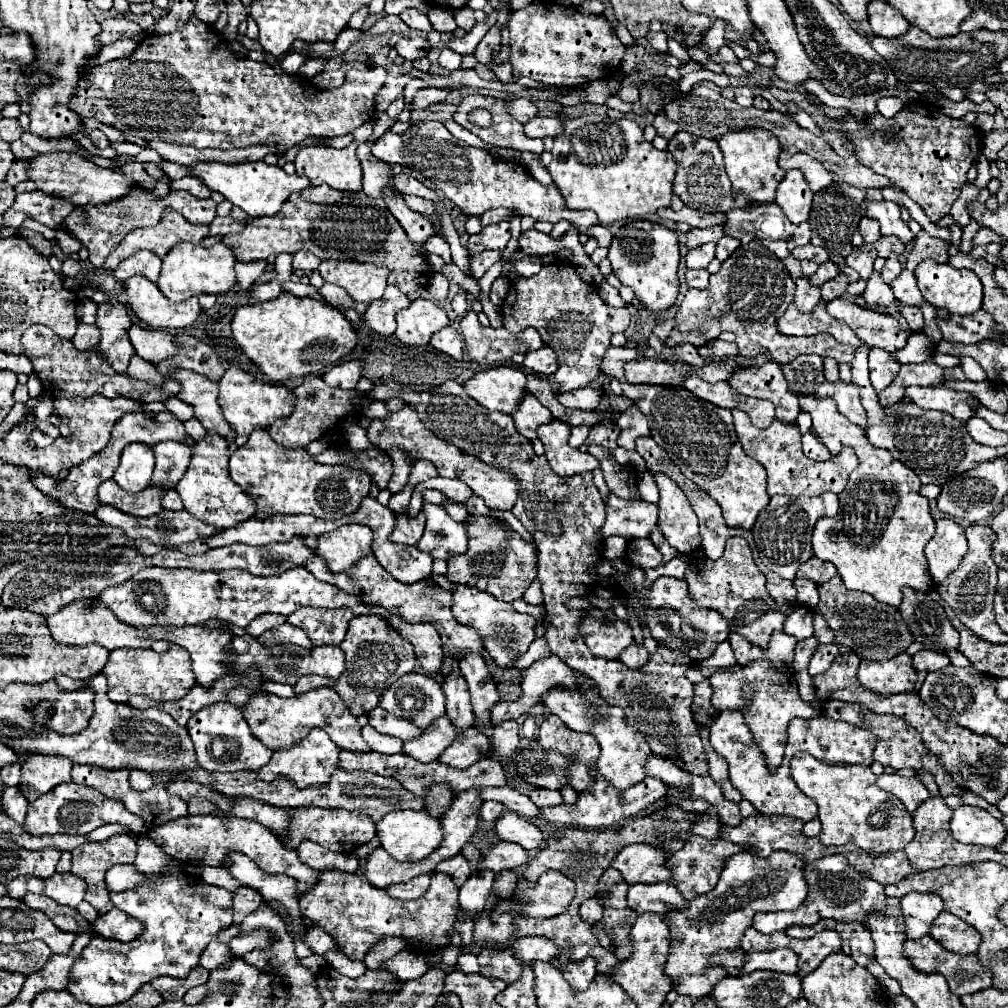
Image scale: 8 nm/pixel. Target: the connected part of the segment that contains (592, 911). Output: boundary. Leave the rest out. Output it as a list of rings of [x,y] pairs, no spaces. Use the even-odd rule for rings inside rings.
[[[590,898],[590,900],[582,902],[582,906],[580,906],[580,918],[588,924],[600,922],[602,914],[604,914],[604,906],[596,898]]]

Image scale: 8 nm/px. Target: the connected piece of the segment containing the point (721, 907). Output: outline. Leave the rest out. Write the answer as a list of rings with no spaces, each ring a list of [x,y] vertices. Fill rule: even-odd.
[[[740,850],[724,860],[720,880],[710,892],[690,900],[684,910],[666,912],[664,920],[670,930],[670,954],[664,964],[664,974],[674,982],[674,990],[694,1000],[708,996],[714,986],[728,976],[726,968],[710,964],[714,952],[740,950],[740,936],[752,924],[754,914],[796,910],[806,900],[808,886],[802,868],[804,862],[786,850],[776,850],[768,858],[760,858],[750,850]]]

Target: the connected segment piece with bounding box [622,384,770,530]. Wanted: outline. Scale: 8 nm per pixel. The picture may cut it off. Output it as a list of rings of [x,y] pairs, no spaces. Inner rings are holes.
[[[622,384],[622,392],[644,412],[650,422],[650,436],[668,452],[680,472],[720,504],[726,524],[750,530],[770,496],[766,494],[764,466],[740,448],[730,410],[708,404],[680,386]]]

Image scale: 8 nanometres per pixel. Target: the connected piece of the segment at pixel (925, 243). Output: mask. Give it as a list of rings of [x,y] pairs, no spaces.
[[[924,230],[914,238],[912,242],[912,248],[906,256],[906,262],[904,262],[904,268],[914,272],[916,266],[922,262],[922,260],[934,260],[934,262],[946,262],[948,260],[948,244],[940,238],[932,238],[928,236]]]

